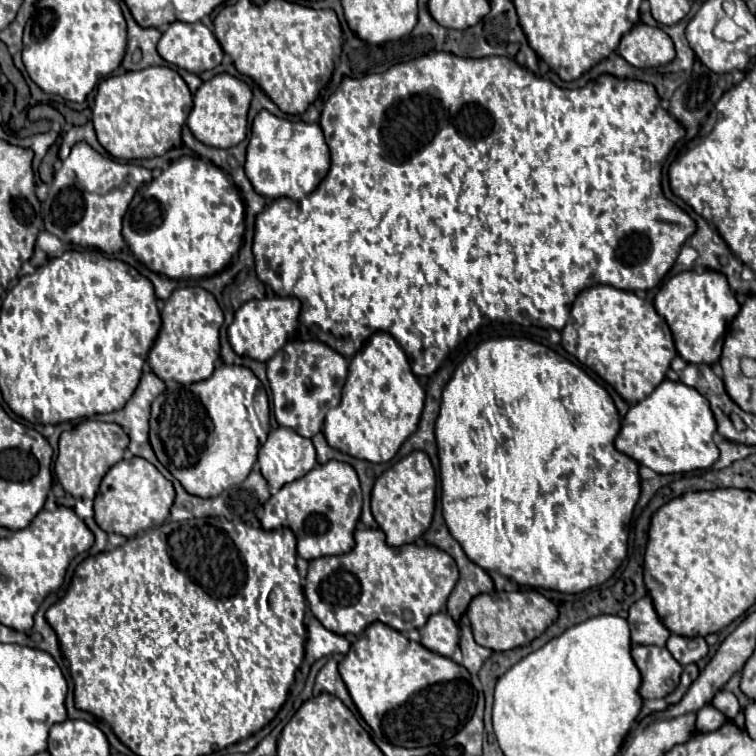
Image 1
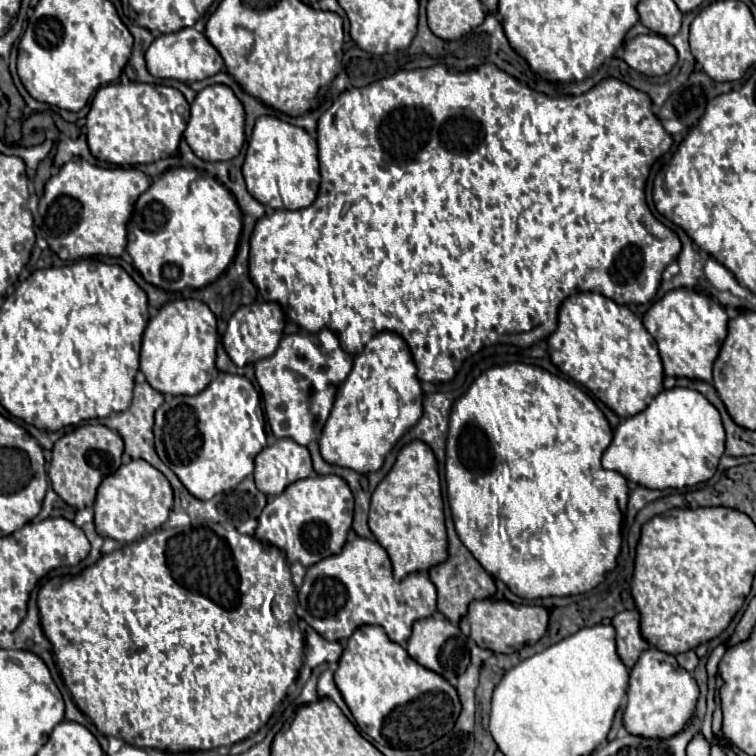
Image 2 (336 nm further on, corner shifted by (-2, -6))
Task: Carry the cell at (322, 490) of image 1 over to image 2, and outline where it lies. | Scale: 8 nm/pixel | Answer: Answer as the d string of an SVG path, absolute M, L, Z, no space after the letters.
M313 475L307 479L299 479L297 483L291 483L279 497L267 501L265 511L259 515L259 527L255 531L255 537L259 541L277 545L285 553L289 563L301 563L305 567L311 567L319 559L337 555L343 549L351 523L353 523L353 493L349 485L339 475Z

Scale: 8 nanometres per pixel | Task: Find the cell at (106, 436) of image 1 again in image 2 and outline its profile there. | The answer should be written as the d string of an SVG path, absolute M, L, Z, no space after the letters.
M81 425L73 433L61 437L53 447L53 461L49 467L49 479L53 491L71 507L85 509L95 503L97 487L103 481L103 475L113 473L121 465L123 439L117 431L105 425Z

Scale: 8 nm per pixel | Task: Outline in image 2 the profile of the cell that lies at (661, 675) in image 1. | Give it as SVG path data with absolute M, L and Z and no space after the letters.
M649 647L641 653L639 661L631 669L629 689L627 689L627 707L623 713L625 729L641 737L669 737L681 731L685 723L695 715L699 689L695 679L679 667L677 659L665 651Z

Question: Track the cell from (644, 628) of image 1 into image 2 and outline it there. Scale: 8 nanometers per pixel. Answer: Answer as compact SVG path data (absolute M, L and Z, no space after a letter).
M623 611L613 617L613 627L617 631L617 653L621 661L631 669L639 655L651 645L643 639L639 629L639 611Z

